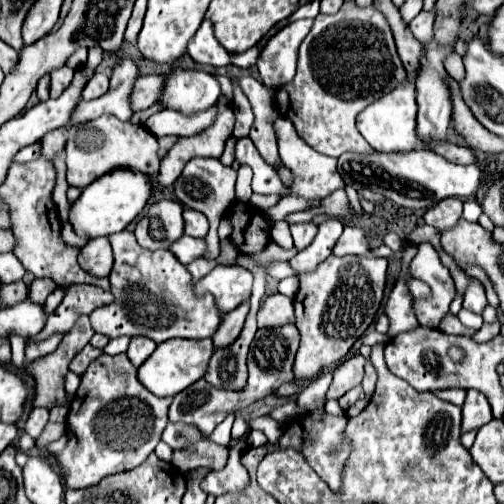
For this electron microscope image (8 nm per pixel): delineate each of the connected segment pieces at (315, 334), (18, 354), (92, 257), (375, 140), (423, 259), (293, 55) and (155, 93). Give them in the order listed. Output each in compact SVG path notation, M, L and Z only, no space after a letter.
M329 256L313 272L299 274L299 290L295 294L295 306L301 308L297 314L297 330L301 334L299 352L295 358L295 378L311 378L321 370L331 370L339 364L349 348L363 336L371 326L385 288L387 258L375 256Z
M11 336L9 338L9 342L11 342L11 348L13 348L13 364L17 366L17 368L21 368L21 364L23 364L23 360L25 360L25 338L21 338L21 336Z
M105 236L91 238L79 252L79 266L85 272L89 272L91 276L97 276L97 278L109 276L111 266L113 266L109 238L105 238Z
M413 82L403 84L395 88L393 92L381 96L373 104L369 104L359 116L357 116L357 130L361 136L377 150L377 152L407 152L415 150L419 146L419 138L415 134L415 114L417 114L417 104L415 104L415 86Z
M423 242L417 246L417 256L411 260L411 276L431 288L431 296L413 300L415 316L423 326L437 328L441 318L449 312L449 304L455 296L455 284L431 244Z
M313 18L287 24L261 50L257 68L267 88L275 90L291 82L291 78L295 76L295 66L297 66L297 50L303 38L309 34L311 26L313 26Z
M155 74L155 76L141 76L135 82L135 92L131 96L131 104L133 110L145 110L149 106L153 106L155 102L159 102L161 94L163 94L163 86L165 86L167 76L165 74Z

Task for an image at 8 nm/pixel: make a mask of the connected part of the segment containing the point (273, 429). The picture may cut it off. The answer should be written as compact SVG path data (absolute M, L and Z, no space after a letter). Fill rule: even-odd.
M269 416L251 420L248 426L251 430L261 430L261 432L265 432L265 436L269 438L269 442L277 442L279 436L283 434L283 428L285 428L281 422L273 420L273 418L269 418Z

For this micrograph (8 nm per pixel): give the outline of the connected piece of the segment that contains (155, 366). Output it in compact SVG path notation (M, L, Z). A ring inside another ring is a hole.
M171 338L157 346L157 350L139 366L139 380L141 384L151 390L155 396L175 396L177 392L185 390L187 386L195 384L199 378L205 376L209 358L213 354L213 342L207 340L185 340L185 338Z

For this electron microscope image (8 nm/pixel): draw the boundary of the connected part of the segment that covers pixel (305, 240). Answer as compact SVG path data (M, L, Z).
M305 222L305 224L293 224L291 226L291 236L295 240L295 248L301 252L307 244L311 244L311 240L315 238L317 234L317 226L311 224L311 222Z

